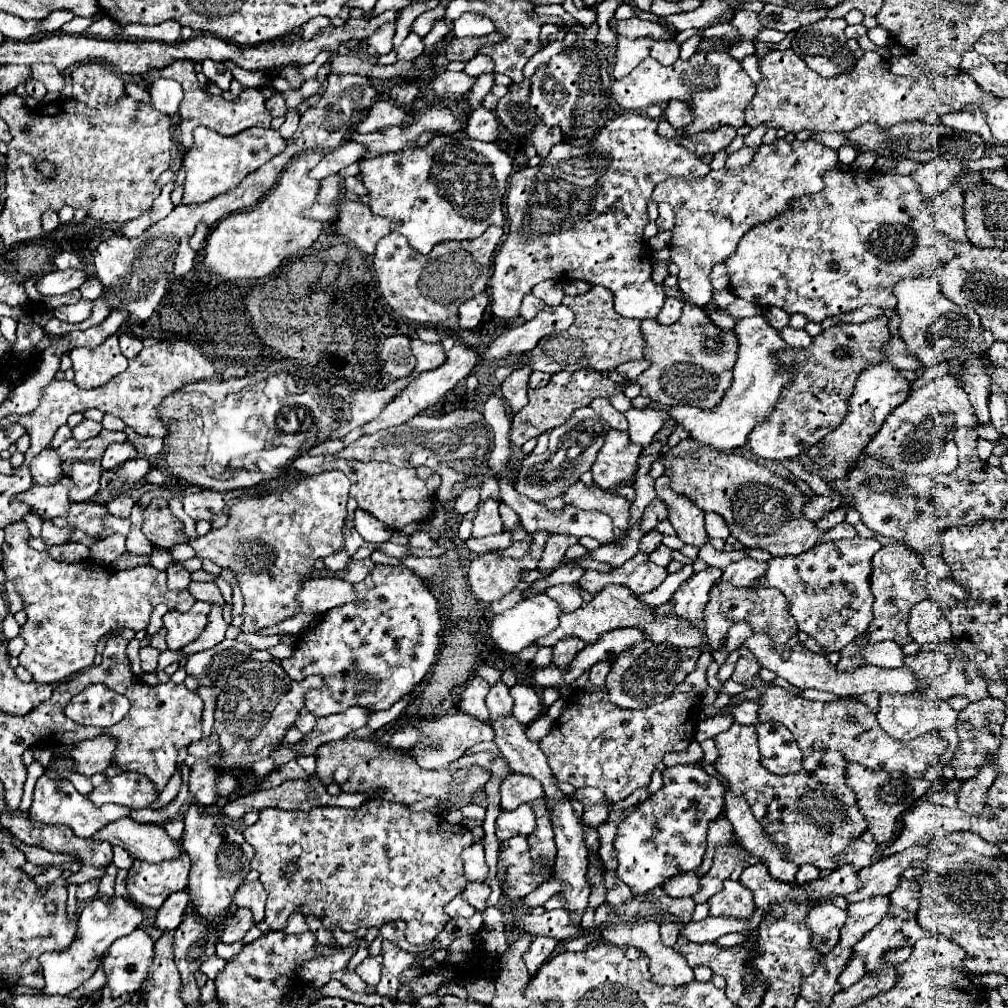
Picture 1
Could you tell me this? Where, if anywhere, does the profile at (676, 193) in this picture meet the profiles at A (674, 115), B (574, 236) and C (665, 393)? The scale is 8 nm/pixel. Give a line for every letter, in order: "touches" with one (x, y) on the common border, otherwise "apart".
A: apart
B: touches (677, 177)
C: touches (697, 305)

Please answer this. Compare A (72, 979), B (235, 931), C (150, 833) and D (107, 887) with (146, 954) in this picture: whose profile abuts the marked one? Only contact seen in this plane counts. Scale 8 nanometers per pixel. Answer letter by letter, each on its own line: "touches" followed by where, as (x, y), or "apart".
A: touches (115, 942)
B: apart
C: apart
D: apart

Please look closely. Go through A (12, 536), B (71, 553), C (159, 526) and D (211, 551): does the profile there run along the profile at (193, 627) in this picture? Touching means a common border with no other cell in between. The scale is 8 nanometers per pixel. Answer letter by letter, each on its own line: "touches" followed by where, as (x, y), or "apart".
A: touches (183, 611)
B: apart
C: apart
D: apart

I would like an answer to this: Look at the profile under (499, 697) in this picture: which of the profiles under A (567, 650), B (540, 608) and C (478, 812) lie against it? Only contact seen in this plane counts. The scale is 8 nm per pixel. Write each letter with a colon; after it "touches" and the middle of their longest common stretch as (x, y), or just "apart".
A: apart
B: apart
C: apart

